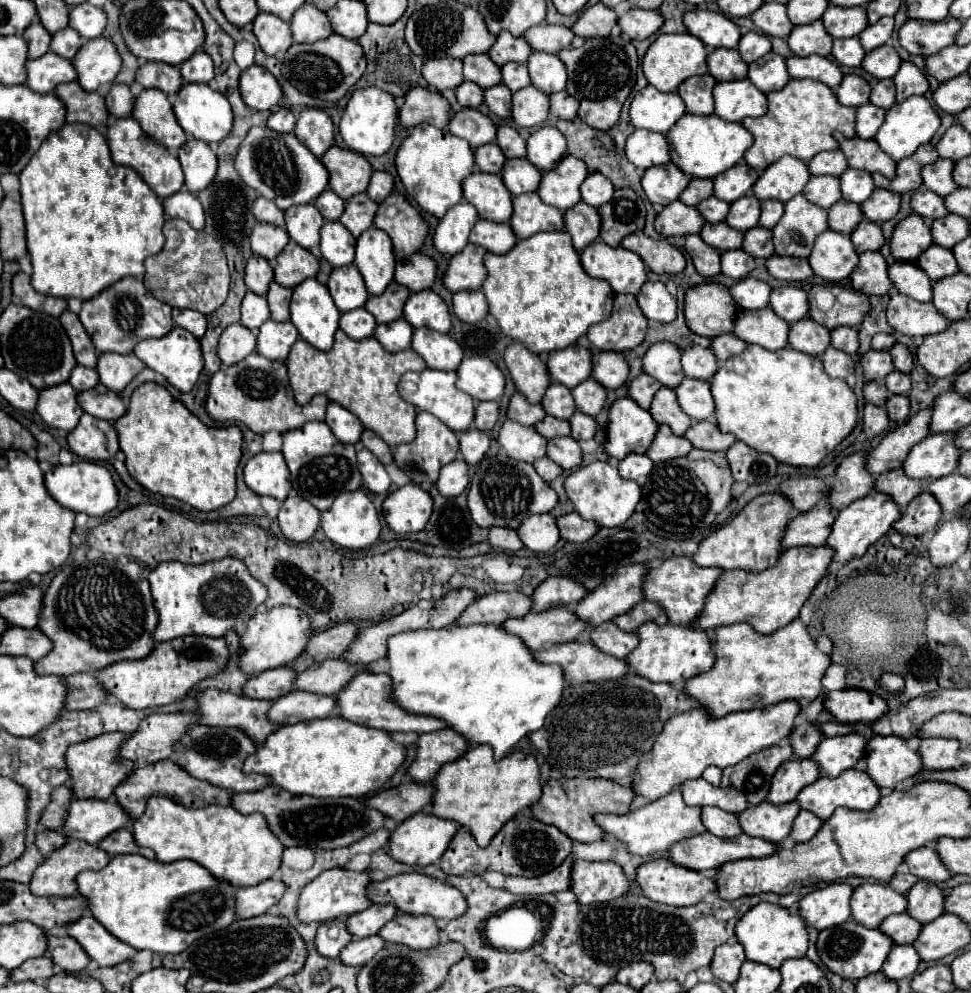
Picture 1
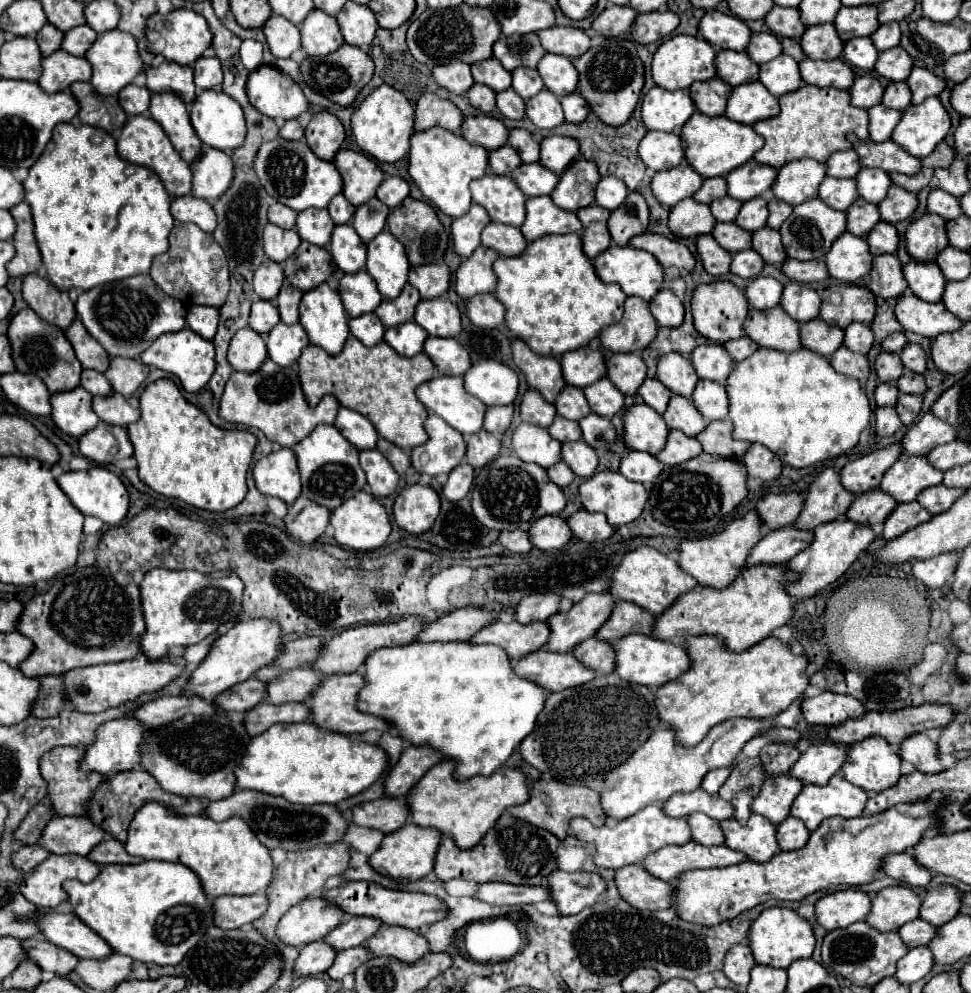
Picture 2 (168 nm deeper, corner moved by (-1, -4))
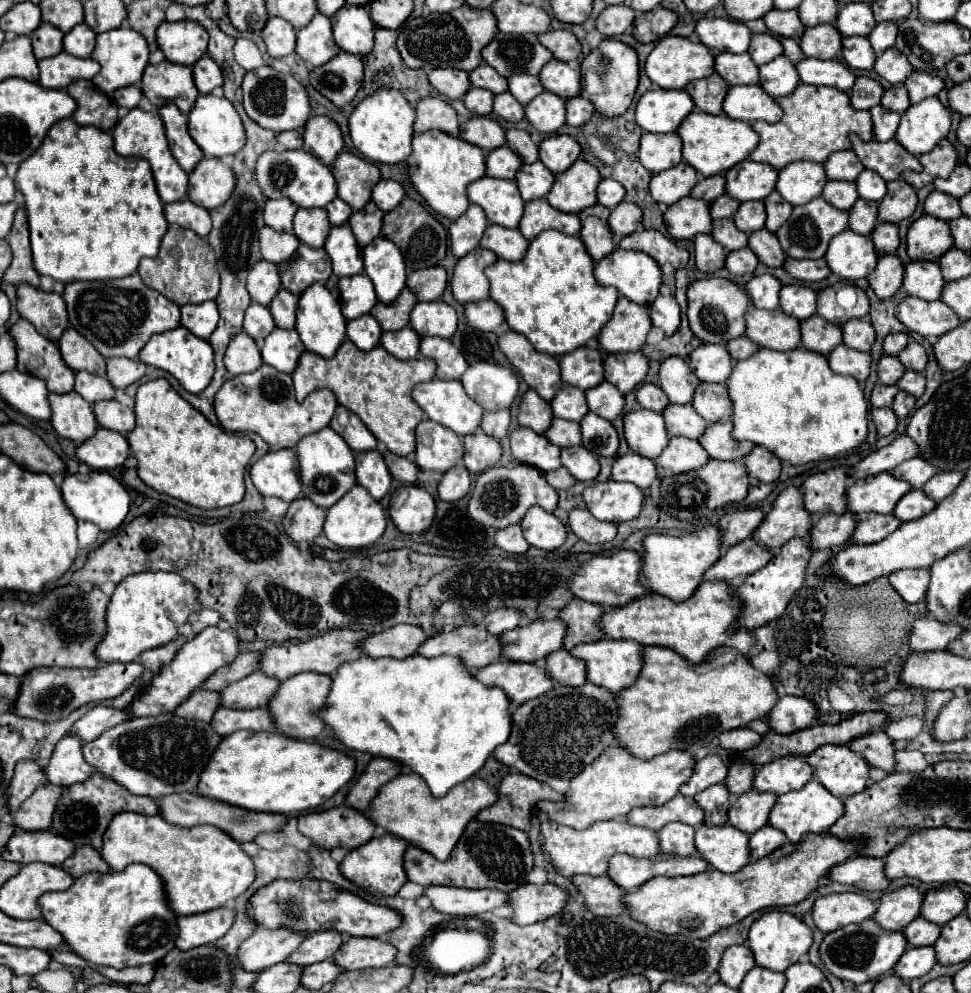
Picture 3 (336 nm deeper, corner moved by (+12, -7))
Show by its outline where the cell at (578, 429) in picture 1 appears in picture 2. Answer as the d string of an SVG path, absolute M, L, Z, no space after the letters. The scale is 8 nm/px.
M596 414L584 416L578 424L582 428L582 440L592 448L608 448L616 440L616 430L612 422Z

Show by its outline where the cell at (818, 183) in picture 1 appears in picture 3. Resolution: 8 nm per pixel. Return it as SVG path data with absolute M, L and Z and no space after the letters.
M827 181L825 189L823 189L823 199L829 201L833 207L849 211L855 201L859 199L859 193L855 189L855 183L847 183L847 181Z

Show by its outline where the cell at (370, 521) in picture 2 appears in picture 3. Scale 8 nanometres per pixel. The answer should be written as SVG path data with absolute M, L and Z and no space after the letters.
M355 485L343 499L339 499L327 511L327 519L325 519L323 533L337 547L361 549L361 547L373 545L385 533L385 527L387 527L387 517L385 517L385 509L381 507L381 503L377 499L373 499L367 493L367 489L363 489L361 485Z

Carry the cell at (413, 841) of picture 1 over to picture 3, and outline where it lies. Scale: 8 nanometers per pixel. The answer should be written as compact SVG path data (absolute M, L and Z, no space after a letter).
M385 833L381 837L375 837L375 839L367 841L365 845L349 851L349 855L339 865L341 875L371 895L391 897L403 887L403 883L407 883L405 869L403 869L405 849L407 849L407 843L403 843L403 839L399 839L395 835Z

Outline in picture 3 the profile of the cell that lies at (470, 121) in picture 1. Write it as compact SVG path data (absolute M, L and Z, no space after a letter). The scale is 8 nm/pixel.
M471 117L461 125L461 139L481 147L485 153L503 147L507 143L505 139L505 129L489 119L489 117Z

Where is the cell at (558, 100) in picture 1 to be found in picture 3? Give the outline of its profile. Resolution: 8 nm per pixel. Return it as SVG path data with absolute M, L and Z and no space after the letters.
M581 95L567 101L567 125L581 127L591 119L593 113L595 113L595 107L591 105L591 101L587 101Z

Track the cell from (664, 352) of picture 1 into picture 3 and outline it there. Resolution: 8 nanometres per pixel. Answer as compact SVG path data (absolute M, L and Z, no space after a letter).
M667 357L659 369L659 387L675 405L687 405L685 401L691 401L699 383L701 381L681 357Z

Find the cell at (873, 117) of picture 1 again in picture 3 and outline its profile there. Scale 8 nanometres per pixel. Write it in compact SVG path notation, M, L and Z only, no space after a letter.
M877 105L871 109L873 115L873 131L877 141L889 141L895 137L895 131L901 121L901 113L895 113L891 109L883 109L883 105Z

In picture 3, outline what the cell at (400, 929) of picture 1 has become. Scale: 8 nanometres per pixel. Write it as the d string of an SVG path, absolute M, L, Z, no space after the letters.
M349 937L333 955L333 963L343 971L361 971L387 967L393 963L397 949L391 943L383 943L379 939L363 939Z

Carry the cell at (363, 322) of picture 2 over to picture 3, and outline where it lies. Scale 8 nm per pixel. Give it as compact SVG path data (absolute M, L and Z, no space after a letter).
M361 315L353 321L347 321L347 337L363 351L377 347L381 341L381 333L383 329L373 315Z

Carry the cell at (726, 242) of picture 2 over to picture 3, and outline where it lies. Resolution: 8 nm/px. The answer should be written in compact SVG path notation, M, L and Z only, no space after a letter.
M715 219L713 221L713 231L711 231L713 239L717 243L723 245L723 249L729 253L729 251L735 251L735 249L743 249L747 247L747 239L749 235L739 231L733 223L733 219Z

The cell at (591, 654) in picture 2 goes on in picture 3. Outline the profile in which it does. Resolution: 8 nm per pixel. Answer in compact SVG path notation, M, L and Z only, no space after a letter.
M555 651L545 657L545 673L557 683L557 685L571 685L579 687L587 681L585 677L585 665L581 659L573 657L567 651Z

